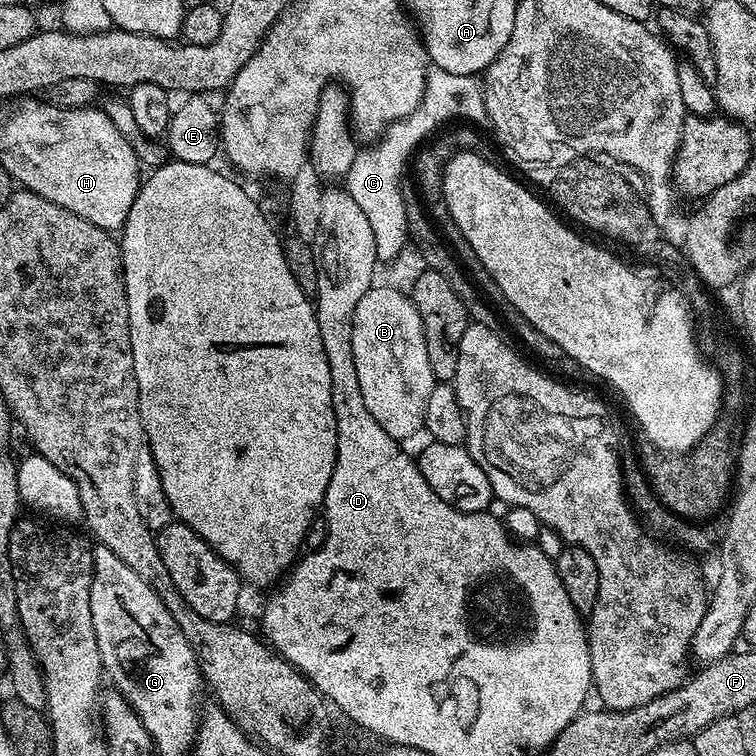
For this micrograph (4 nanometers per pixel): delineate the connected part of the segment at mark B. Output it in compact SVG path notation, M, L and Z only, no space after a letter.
M383 286L372 287L362 302L358 302L358 310L354 310L352 345L358 386L362 386L362 402L366 402L366 410L370 410L374 422L401 442L421 435L426 401L438 381L430 370L422 318L411 295Z

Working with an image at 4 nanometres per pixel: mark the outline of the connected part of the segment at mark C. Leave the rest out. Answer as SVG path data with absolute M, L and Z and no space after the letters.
M432 66L428 69L426 90L419 106L406 118L389 124L371 147L364 146L357 151L354 166L350 166L346 177L346 191L350 194L350 198L354 198L354 202L358 202L359 208L366 213L366 219L370 221L370 230L374 233L377 261L389 262L398 258L400 252L409 243L406 206L404 192L402 187L400 188L400 175L403 174L407 164L409 167L417 149L433 133L443 129L445 127L443 124L447 120L460 120L456 122L473 120L476 124L485 123L488 120L488 111L484 101L484 89L476 76L450 74L450 70Z

